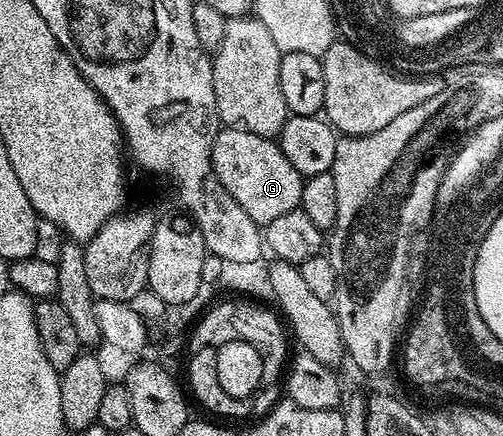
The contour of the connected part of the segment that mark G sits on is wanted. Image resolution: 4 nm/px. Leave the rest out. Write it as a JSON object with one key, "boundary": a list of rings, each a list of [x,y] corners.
{"boundary":[[[222,127],[214,137],[210,162],[222,191],[230,195],[260,227],[299,208],[304,179],[292,163],[284,159],[277,140],[252,135],[243,129]]]}

